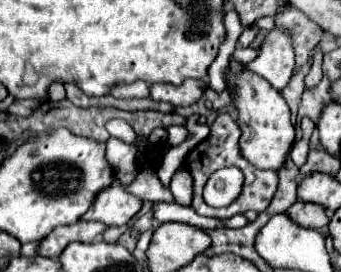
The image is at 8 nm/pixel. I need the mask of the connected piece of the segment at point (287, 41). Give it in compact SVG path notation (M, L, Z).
M275 25L271 31L267 31L259 55L245 65L245 69L251 69L251 73L263 77L273 89L281 91L295 67L295 49L293 49L293 31Z

